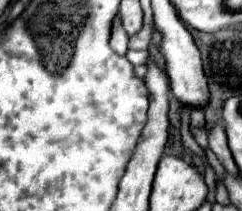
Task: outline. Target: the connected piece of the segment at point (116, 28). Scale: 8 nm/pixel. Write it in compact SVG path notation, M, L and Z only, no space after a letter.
M116 18L116 20L112 22L110 46L112 46L112 50L114 50L116 54L124 56L124 54L126 54L126 50L128 50L128 36L126 36L126 32L124 32L124 28L122 28L122 24L120 24L118 20L120 20L120 18Z

